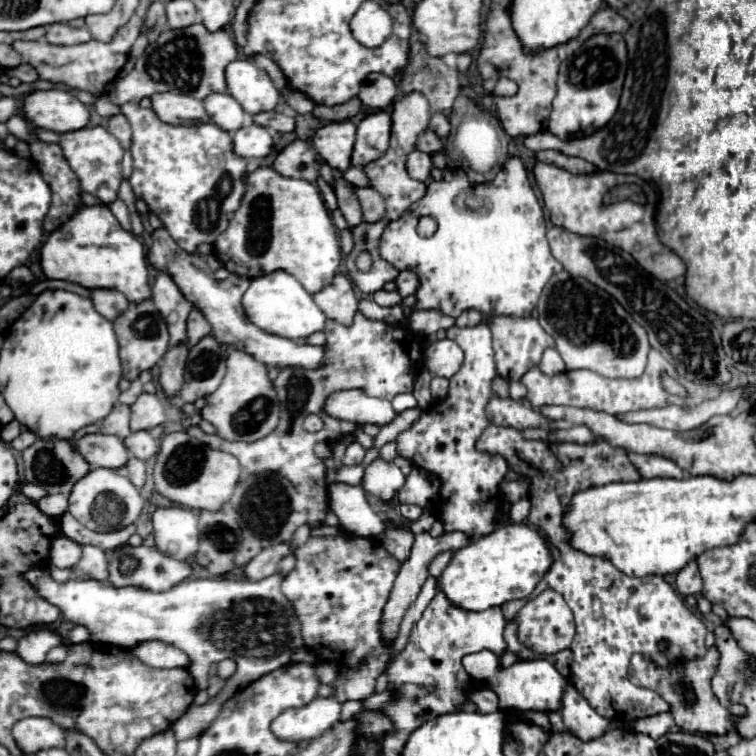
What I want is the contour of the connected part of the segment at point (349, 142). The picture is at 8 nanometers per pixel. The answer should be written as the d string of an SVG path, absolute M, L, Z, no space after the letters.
M352 121L328 123L314 133L314 149L332 169L346 171L350 167L350 155L354 149L356 125Z

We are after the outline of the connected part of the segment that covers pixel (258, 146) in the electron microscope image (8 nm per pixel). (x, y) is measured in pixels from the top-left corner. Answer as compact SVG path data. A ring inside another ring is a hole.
M246 125L234 133L234 151L236 155L250 159L250 157L266 157L272 149L272 135L266 127L260 125Z

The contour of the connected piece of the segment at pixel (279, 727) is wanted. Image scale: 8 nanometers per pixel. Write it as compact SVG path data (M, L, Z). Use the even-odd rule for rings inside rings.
M316 697L312 703L298 707L298 709L286 709L272 721L272 733L278 739L284 741L304 741L304 739L316 739L326 729L330 729L340 717L340 703L336 699L322 699Z

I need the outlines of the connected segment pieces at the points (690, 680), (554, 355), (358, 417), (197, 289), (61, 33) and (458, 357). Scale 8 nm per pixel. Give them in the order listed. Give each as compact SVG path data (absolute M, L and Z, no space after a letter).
M710 647L706 657L698 659L698 661L682 663L682 665L678 665L678 669L662 669L656 663L646 661L642 655L632 655L628 677L636 685L658 691L670 703L670 707L672 707L670 713L672 713L672 717L680 729L690 731L690 733L702 733L702 735L712 735L712 733L724 735L724 733L734 729L734 721L730 719L730 715L742 717L746 713L746 709L742 705L722 707L718 697L712 693L710 681L718 669L718 659L720 659L718 649Z
M550 347L548 351L544 351L542 361L540 361L538 367L546 375L556 375L556 373L562 373L564 371L564 361L560 359L560 353L554 347Z
M360 389L336 391L336 395L328 395L324 401L324 411L334 419L344 419L356 425L386 425L396 417L390 401L370 397Z
M164 227L154 229L150 237L152 237L152 245L148 249L148 263L156 271L168 271L168 275L172 275L172 281L176 283L176 287L180 287L182 295L196 309L200 309L202 315L208 319L208 323L212 325L212 335L216 337L218 343L234 345L236 349L254 355L264 365L272 365L272 367L280 367L280 369L290 367L290 365L304 367L304 369L316 369L322 365L324 347L314 347L314 345L306 345L306 343L298 345L290 339L270 335L246 319L244 309L242 309L242 295L248 289L250 279L244 279L240 275L228 275L226 279L216 279L214 271L208 267L204 257L190 255L184 249L180 249Z
M54 23L48 27L44 39L54 45L76 45L76 43L90 41L92 35L88 33L88 29L74 29L68 27L66 23Z
M450 339L434 341L424 351L424 367L438 377L452 377L454 373L458 373L462 361L464 361L462 349Z

